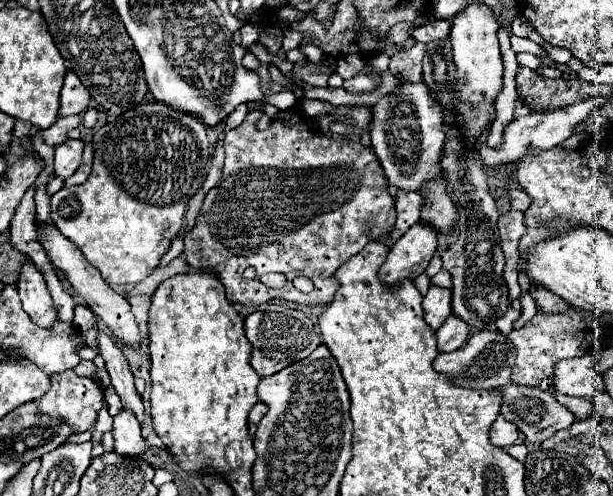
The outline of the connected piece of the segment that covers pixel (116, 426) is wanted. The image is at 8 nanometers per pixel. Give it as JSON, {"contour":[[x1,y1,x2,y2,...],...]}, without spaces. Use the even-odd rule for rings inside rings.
{"contour":[[121,411,113,421,113,437,115,451,121,455,137,457,145,451,145,439,141,437,141,425,135,419,133,411]]}

